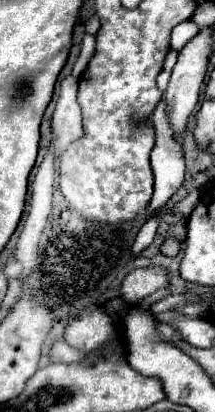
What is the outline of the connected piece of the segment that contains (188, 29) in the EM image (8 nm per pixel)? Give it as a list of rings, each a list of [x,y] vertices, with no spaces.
[[[183,21],[183,23],[179,23],[179,25],[173,29],[173,33],[171,33],[171,49],[181,51],[183,45],[185,45],[193,35],[197,35],[197,31],[199,31],[199,27],[197,27],[193,21]]]

